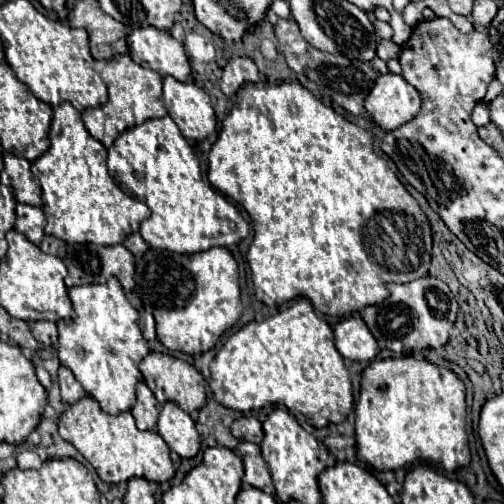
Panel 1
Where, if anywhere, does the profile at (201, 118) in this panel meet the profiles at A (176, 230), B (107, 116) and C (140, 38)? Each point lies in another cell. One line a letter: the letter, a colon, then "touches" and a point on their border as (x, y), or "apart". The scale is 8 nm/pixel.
A: touches (178, 128)
B: touches (161, 97)
C: touches (176, 78)

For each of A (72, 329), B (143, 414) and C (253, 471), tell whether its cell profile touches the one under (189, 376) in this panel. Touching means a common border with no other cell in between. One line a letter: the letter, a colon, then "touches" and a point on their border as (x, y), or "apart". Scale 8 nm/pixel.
A: touches (139, 362)
B: touches (152, 391)
C: apart

